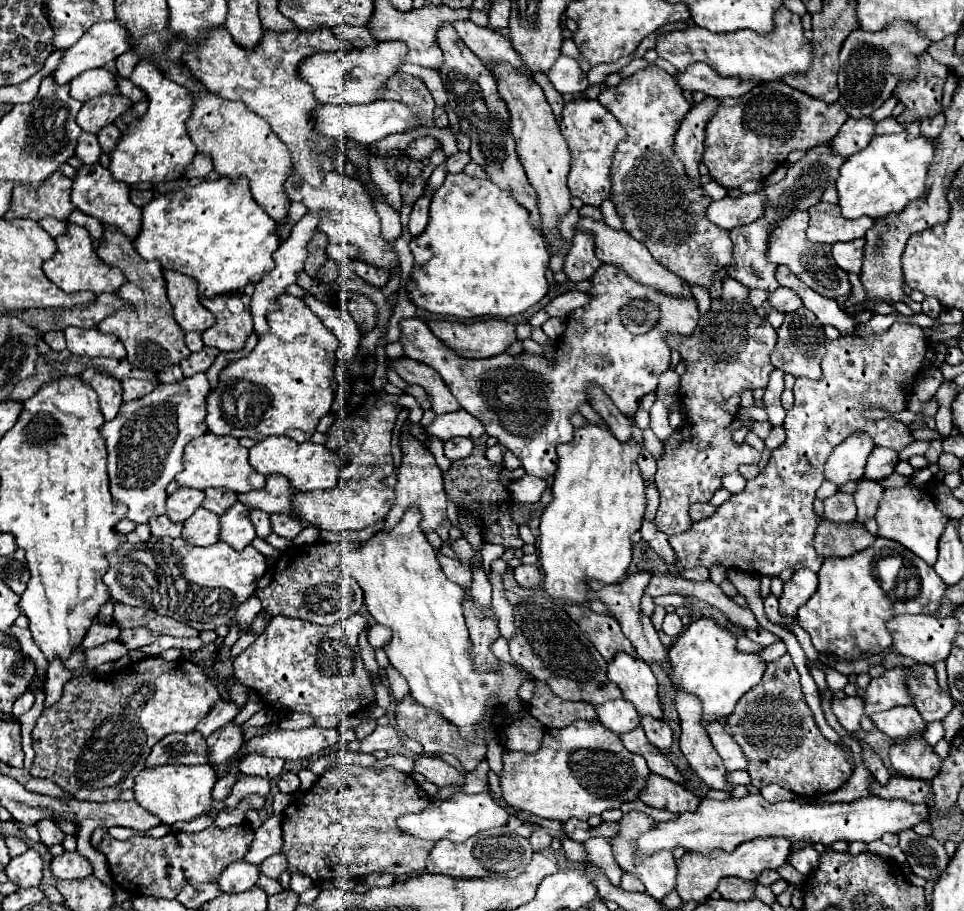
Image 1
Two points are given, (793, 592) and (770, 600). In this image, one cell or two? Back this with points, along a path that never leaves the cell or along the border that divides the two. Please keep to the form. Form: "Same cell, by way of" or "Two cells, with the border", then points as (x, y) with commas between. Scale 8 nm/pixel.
Two cells, with the border (778, 597), (778, 602), (780, 602), (780, 616), (784, 616), (786, 618), (795, 618)

